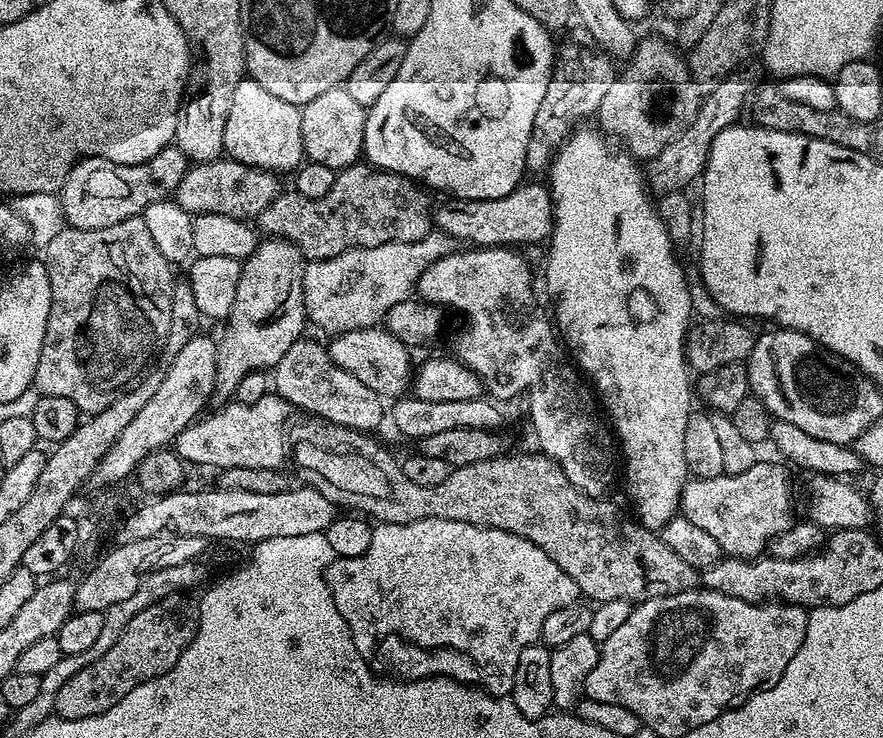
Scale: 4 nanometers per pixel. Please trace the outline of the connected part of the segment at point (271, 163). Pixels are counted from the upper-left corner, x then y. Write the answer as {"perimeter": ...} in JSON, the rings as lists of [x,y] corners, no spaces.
{"perimeter":[[[245,78],[235,87],[231,98],[223,144],[229,159],[275,174],[291,173],[300,168],[305,159],[300,108],[275,97],[256,80]]]}

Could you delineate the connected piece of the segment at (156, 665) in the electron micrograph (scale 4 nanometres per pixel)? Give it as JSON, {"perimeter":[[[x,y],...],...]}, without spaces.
{"perimeter":[[[184,594],[162,598],[136,614],[102,658],[78,670],[78,674],[58,690],[55,715],[64,720],[97,716],[126,698],[126,694],[153,683],[160,676],[169,675],[179,665],[181,654],[192,644],[200,624],[197,605],[187,598]]]}

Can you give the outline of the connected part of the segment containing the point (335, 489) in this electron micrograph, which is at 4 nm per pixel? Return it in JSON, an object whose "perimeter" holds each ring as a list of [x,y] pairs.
{"perimeter":[[[304,418],[301,424],[293,423],[286,432],[286,444],[290,449],[290,460],[296,463],[296,468],[300,471],[300,476],[307,487],[318,490],[318,494],[322,494],[322,498],[326,498],[331,504],[336,505],[342,510],[351,510],[356,514],[363,514],[365,517],[371,518],[373,521],[381,524],[405,524],[406,522],[418,522],[426,518],[446,518],[454,522],[470,522],[474,526],[482,526],[483,528],[497,528],[498,530],[506,530],[510,534],[518,534],[525,536],[530,542],[534,542],[534,546],[538,546],[542,550],[546,550],[546,554],[550,554],[550,558],[558,566],[562,566],[562,570],[566,570],[566,574],[570,574],[570,578],[574,578],[574,582],[580,587],[581,593],[585,597],[589,596],[589,601],[599,602],[601,600],[630,600],[633,602],[643,602],[645,600],[653,600],[659,596],[669,596],[670,594],[678,594],[679,592],[691,592],[697,587],[698,572],[690,566],[690,562],[682,562],[682,558],[678,558],[678,554],[674,554],[674,550],[670,550],[670,546],[666,546],[659,535],[651,528],[645,528],[643,524],[635,519],[627,520],[624,516],[616,516],[616,512],[612,509],[611,499],[597,498],[588,496],[584,492],[578,490],[578,486],[574,486],[574,482],[570,482],[570,478],[566,478],[566,474],[562,470],[562,466],[558,461],[551,460],[549,456],[537,454],[535,451],[528,452],[525,456],[508,456],[501,454],[490,458],[488,461],[476,462],[474,465],[462,466],[461,468],[452,468],[449,476],[444,482],[436,486],[420,486],[415,482],[410,482],[403,474],[401,461],[392,457],[382,445],[376,440],[371,440],[371,435],[363,432],[356,432],[353,428],[343,428],[337,424],[329,424],[327,420],[319,418]]]}

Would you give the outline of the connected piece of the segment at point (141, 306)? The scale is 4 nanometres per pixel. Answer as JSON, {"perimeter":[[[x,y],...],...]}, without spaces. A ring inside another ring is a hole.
{"perimeter":[[[139,216],[126,218],[126,222],[118,222],[118,226],[106,226],[98,230],[98,234],[92,234],[92,230],[78,230],[66,226],[62,234],[58,234],[42,249],[42,262],[50,278],[52,301],[50,302],[50,318],[46,322],[46,338],[42,338],[42,354],[38,354],[38,370],[34,387],[41,396],[68,398],[84,414],[106,410],[106,406],[110,406],[110,402],[114,402],[114,398],[118,398],[121,392],[125,391],[149,367],[148,359],[151,356],[153,359],[164,343],[166,330],[170,330],[170,298],[174,287],[173,265],[162,256],[161,251],[150,238],[149,231],[146,230],[146,222]]]}

